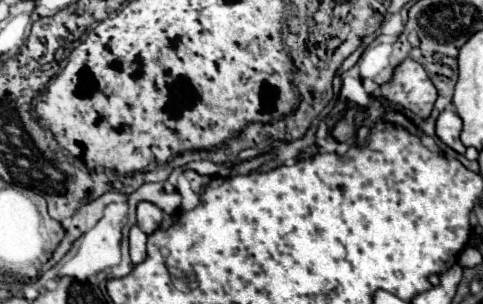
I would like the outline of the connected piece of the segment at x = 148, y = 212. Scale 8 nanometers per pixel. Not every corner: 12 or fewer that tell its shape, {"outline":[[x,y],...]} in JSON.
{"outline":[[152,202],[138,204],[138,228],[158,230],[164,212]]}

